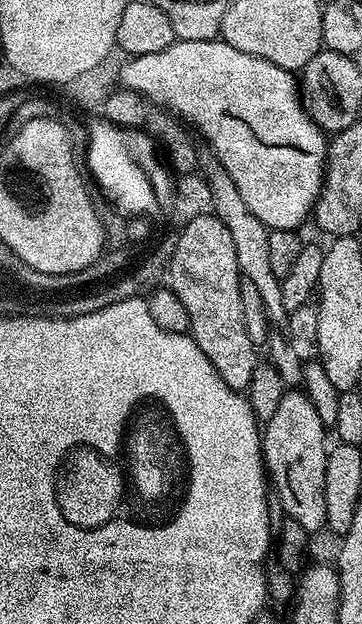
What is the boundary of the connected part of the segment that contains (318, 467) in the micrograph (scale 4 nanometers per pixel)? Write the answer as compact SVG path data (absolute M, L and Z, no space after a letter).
M289 388L274 415L262 425L264 467L270 483L282 499L287 520L298 523L308 534L326 526L326 459L330 440L314 404L299 388Z

